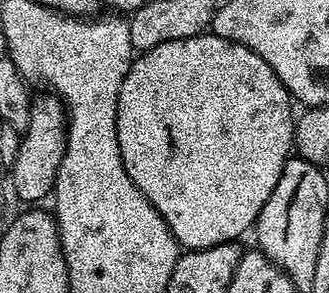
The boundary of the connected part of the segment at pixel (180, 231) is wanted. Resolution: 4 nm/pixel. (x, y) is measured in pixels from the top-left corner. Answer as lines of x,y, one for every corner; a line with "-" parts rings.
203,32
184,40
161,42
156,48
139,53
131,62
130,71
118,97
120,156
132,184
136,184
136,188
140,188
140,192
144,192
146,199
154,205
156,212
164,216
172,236
183,251
203,250
225,242
237,243
238,237
249,226
251,229
257,223
258,214
264,208
264,204
268,204
268,196
272,196
272,188
276,188
276,180
280,180
280,172
286,159
292,154
296,121
296,111
294,112
293,108
295,109
289,92
264,59
256,56
256,52
252,52
246,46
230,42
212,32

